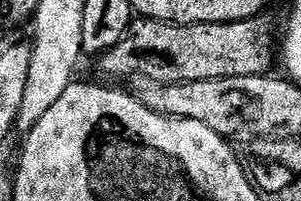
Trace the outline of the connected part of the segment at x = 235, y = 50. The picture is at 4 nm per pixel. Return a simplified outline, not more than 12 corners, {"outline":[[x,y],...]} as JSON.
{"outline":[[136,17],[98,59],[168,86],[266,75],[271,30]]}

